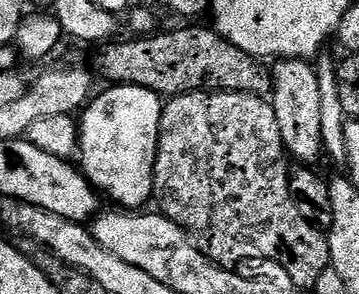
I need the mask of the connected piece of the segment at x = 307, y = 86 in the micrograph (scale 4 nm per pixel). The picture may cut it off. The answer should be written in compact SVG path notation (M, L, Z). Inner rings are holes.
M281 58L276 61L277 65L272 65L273 90L271 93L271 103L275 110L275 118L279 121L279 134L283 138L283 146L286 153L296 163L316 165L317 159L322 159L325 147L323 146L323 121L322 104L319 94L319 78L317 69L309 60L290 60Z

